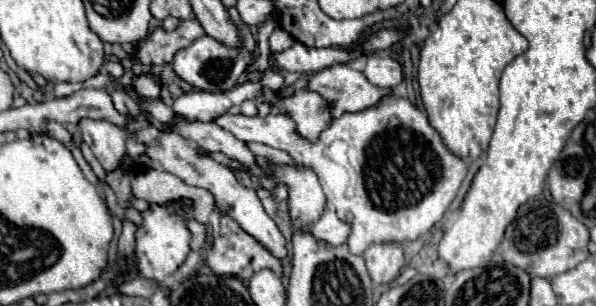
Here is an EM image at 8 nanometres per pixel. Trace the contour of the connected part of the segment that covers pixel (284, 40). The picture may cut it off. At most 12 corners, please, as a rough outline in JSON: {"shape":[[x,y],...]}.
{"shape":[[280,25],[270,35],[272,53],[294,43],[292,35]]}

